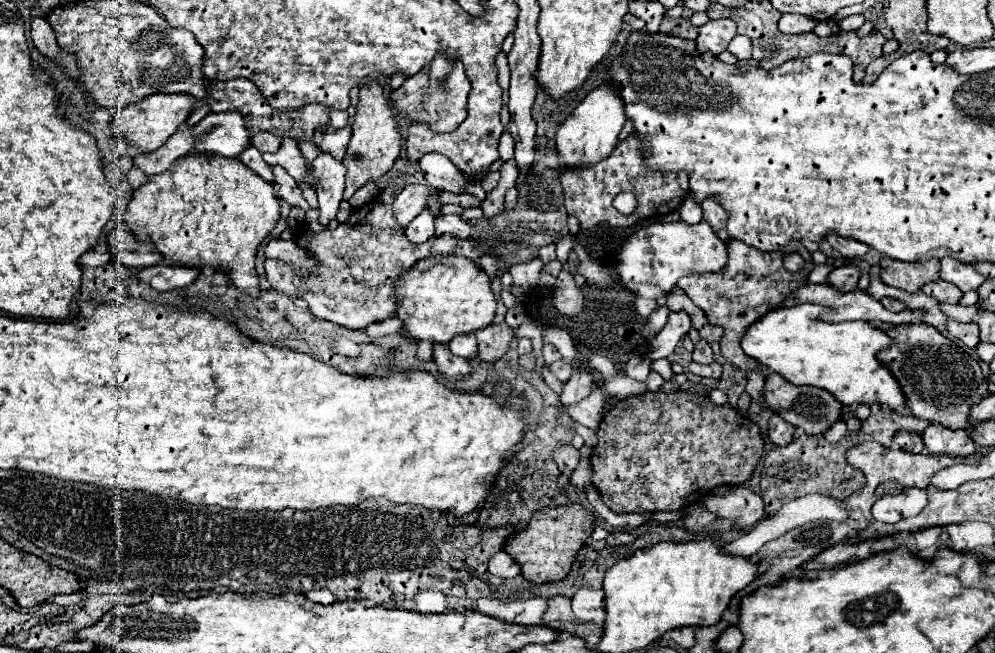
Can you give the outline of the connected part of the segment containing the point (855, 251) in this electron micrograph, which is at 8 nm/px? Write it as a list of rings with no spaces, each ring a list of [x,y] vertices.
[[[829,232],[829,234],[825,236],[825,240],[833,246],[835,252],[839,252],[843,258],[849,258],[849,260],[861,258],[861,256],[869,250],[867,244],[859,244],[857,240],[847,240],[847,238],[839,236],[837,232]]]

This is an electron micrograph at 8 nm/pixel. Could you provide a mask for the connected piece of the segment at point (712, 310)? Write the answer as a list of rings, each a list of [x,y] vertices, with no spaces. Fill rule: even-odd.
[[[731,238],[727,242],[727,254],[729,260],[725,264],[725,268],[717,274],[691,274],[685,276],[683,280],[679,280],[679,288],[707,314],[711,324],[719,324],[725,330],[725,336],[721,338],[721,354],[727,362],[731,362],[735,368],[739,368],[741,372],[749,374],[749,372],[765,372],[763,364],[759,364],[757,360],[751,360],[751,356],[747,356],[741,350],[741,338],[747,332],[747,328],[757,322],[761,316],[765,316],[767,312],[779,308],[785,304],[785,300],[797,292],[801,286],[805,286],[809,280],[811,270],[815,268],[815,262],[811,260],[811,254],[807,252],[807,248],[799,242],[799,240],[791,240],[783,252],[761,252],[753,246],[747,246],[741,240]],[[787,252],[799,252],[805,258],[805,270],[799,274],[791,274],[783,268],[783,254]]]

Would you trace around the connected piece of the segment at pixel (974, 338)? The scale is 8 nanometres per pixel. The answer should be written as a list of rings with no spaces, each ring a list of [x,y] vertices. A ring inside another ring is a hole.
[[[947,320],[947,330],[951,336],[959,338],[965,346],[969,348],[975,348],[979,344],[979,330],[977,330],[977,324],[975,322],[957,322],[957,320]]]

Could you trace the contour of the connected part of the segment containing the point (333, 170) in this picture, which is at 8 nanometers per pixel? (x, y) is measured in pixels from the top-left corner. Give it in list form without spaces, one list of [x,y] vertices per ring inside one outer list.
[[[321,152],[315,158],[313,168],[315,168],[315,178],[319,182],[317,198],[319,198],[321,224],[327,226],[331,220],[335,220],[335,214],[339,210],[339,202],[343,200],[345,166],[341,160],[335,160],[331,154]]]

